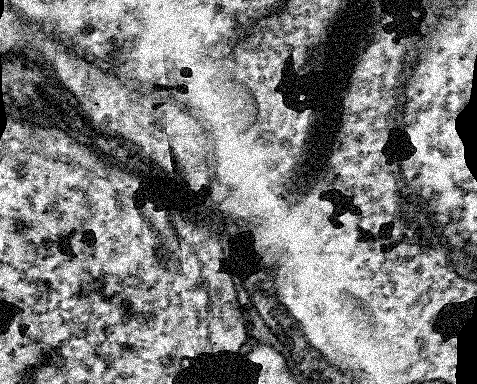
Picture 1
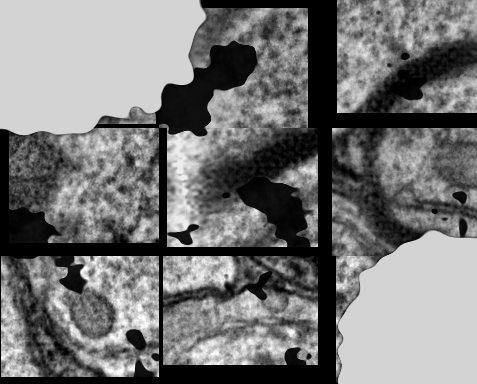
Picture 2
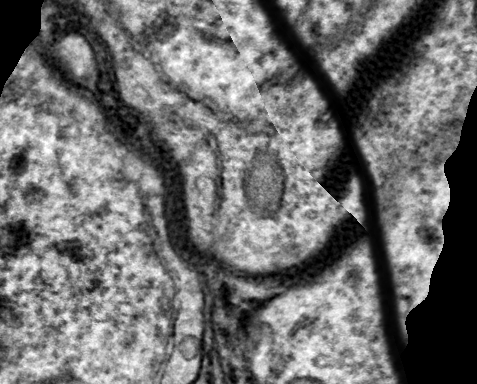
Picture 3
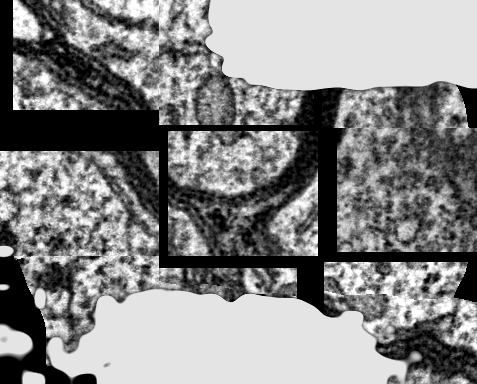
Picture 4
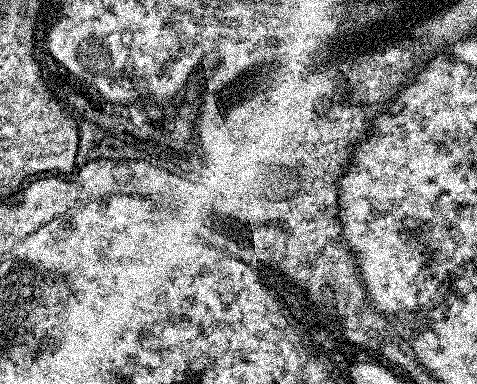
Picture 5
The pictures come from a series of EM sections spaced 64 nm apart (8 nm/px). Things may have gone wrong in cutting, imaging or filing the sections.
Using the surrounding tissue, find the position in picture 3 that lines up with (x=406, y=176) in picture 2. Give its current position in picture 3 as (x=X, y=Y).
(x=241, y=231)

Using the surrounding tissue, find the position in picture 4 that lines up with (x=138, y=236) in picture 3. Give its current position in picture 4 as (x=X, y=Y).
(x=113, y=207)

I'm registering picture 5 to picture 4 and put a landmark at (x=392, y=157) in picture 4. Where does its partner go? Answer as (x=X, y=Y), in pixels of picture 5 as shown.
(x=220, y=21)

